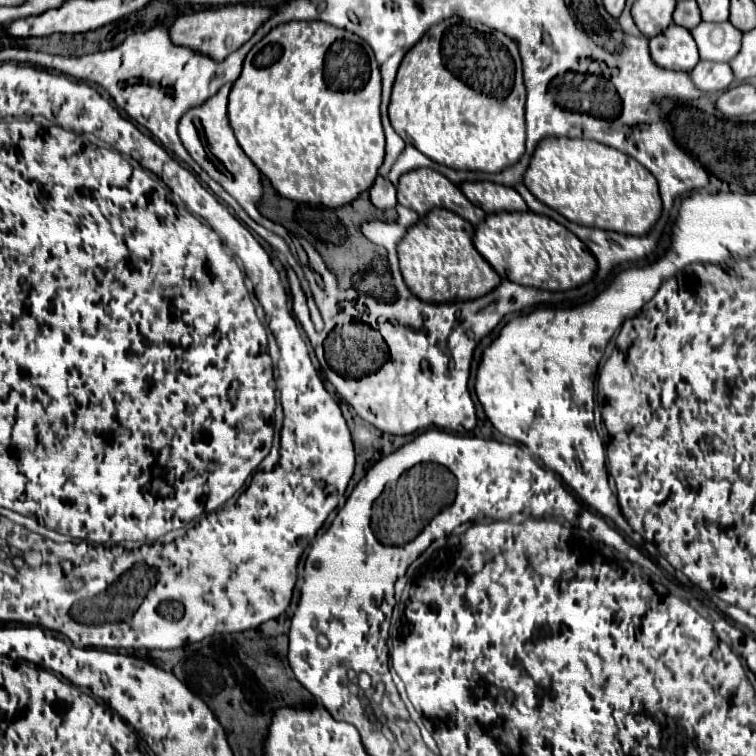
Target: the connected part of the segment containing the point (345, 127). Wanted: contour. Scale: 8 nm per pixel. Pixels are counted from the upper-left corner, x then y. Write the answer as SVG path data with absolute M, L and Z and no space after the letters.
M290 21L284 25L274 27L260 43L256 43L250 53L244 59L242 75L236 79L230 91L230 103L228 103L228 117L230 125L234 129L234 135L238 139L238 145L242 151L252 159L252 163L270 179L274 189L292 201L300 203L314 203L314 205L326 205L326 207L342 207L350 201L354 201L360 193L370 191L374 179L378 177L378 169L384 163L386 155L386 143L384 143L384 131L380 121L380 95L382 95L382 83L380 83L380 69L376 63L376 57L368 43L362 39L362 51L360 51L360 37L338 29L334 25L328 25L324 21Z

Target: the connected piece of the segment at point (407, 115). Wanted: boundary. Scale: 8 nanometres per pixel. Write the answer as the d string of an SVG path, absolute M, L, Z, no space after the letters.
M448 19L434 25L404 57L390 99L390 123L406 145L416 147L432 161L466 171L500 173L524 155L524 81L516 43L500 31L480 23Z

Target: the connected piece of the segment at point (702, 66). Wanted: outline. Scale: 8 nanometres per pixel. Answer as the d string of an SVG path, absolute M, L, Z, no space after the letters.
M700 61L692 71L692 81L700 91L706 93L718 93L730 87L730 83L734 81L734 73L730 69L728 63L708 63L708 61Z

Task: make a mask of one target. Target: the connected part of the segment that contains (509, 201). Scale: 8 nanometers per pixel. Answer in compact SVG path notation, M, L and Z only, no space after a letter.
M476 181L476 183L462 183L460 189L472 203L482 207L486 213L528 211L526 201L512 187L504 187L504 185L488 183L488 181L486 183Z

